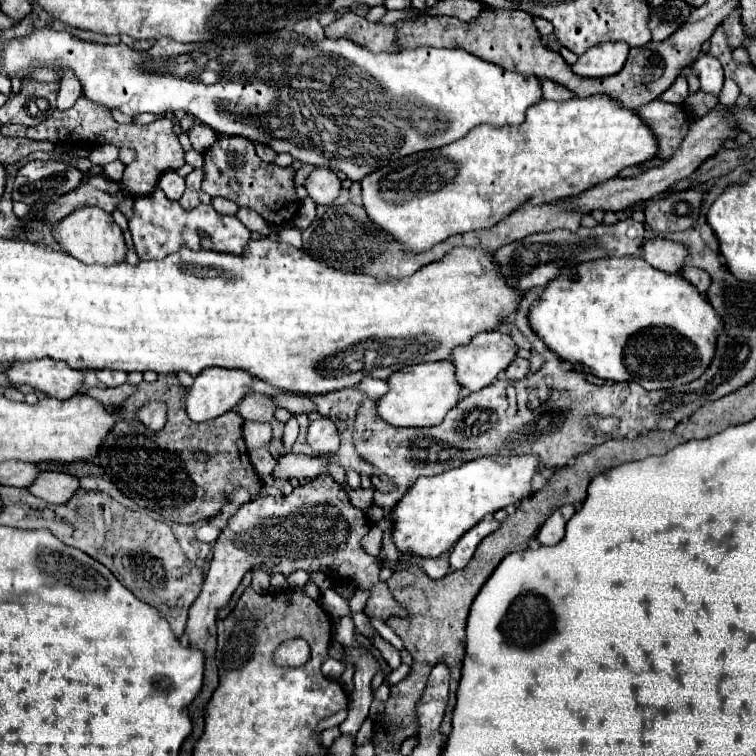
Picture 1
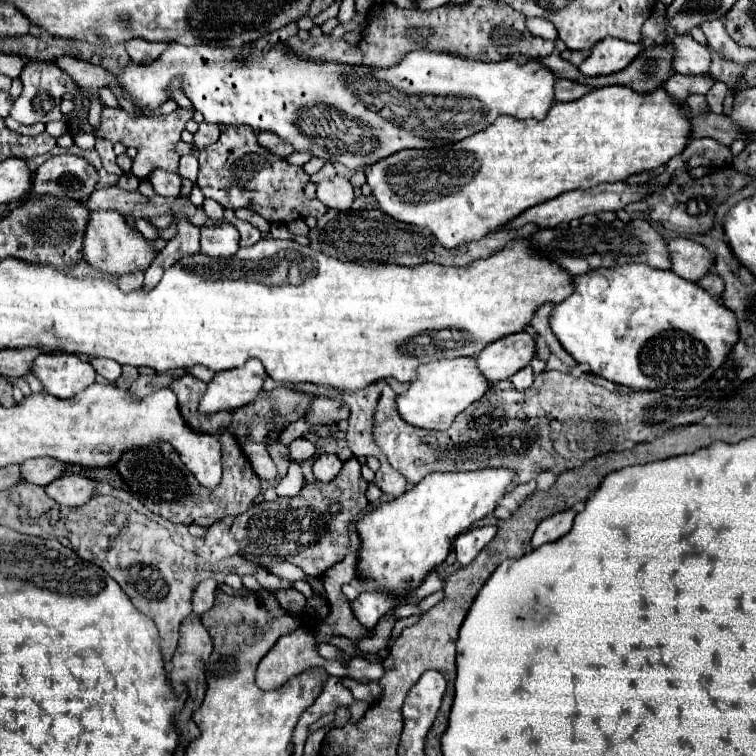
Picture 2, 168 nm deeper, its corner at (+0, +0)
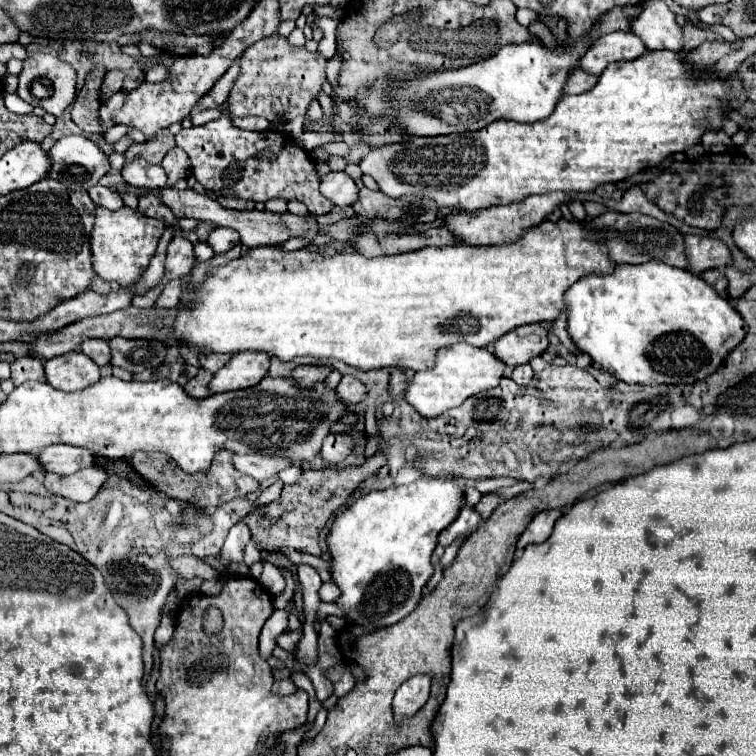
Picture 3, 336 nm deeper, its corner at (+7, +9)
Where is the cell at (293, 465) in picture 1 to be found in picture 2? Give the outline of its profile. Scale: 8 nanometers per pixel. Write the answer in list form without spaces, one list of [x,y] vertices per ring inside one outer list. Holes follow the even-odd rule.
[[[320,454],[318,460],[314,462],[312,466],[314,470],[314,476],[320,480],[320,482],[330,482],[332,478],[336,478],[336,474],[342,470],[342,462],[336,454]]]

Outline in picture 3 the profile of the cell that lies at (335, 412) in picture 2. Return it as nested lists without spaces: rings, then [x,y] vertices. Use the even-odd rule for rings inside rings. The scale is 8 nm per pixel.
[[[343,377],[335,391],[337,391],[337,399],[343,405],[347,405],[347,407],[359,403],[365,397],[365,393],[367,393],[365,385],[359,379],[355,379],[355,377]]]

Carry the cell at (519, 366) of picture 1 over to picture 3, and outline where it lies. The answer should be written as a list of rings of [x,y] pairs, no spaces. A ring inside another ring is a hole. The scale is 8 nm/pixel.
[[[519,365],[519,367],[513,369],[513,375],[511,377],[513,377],[513,381],[517,385],[529,385],[529,381],[533,377],[533,371],[531,371],[529,365]]]

